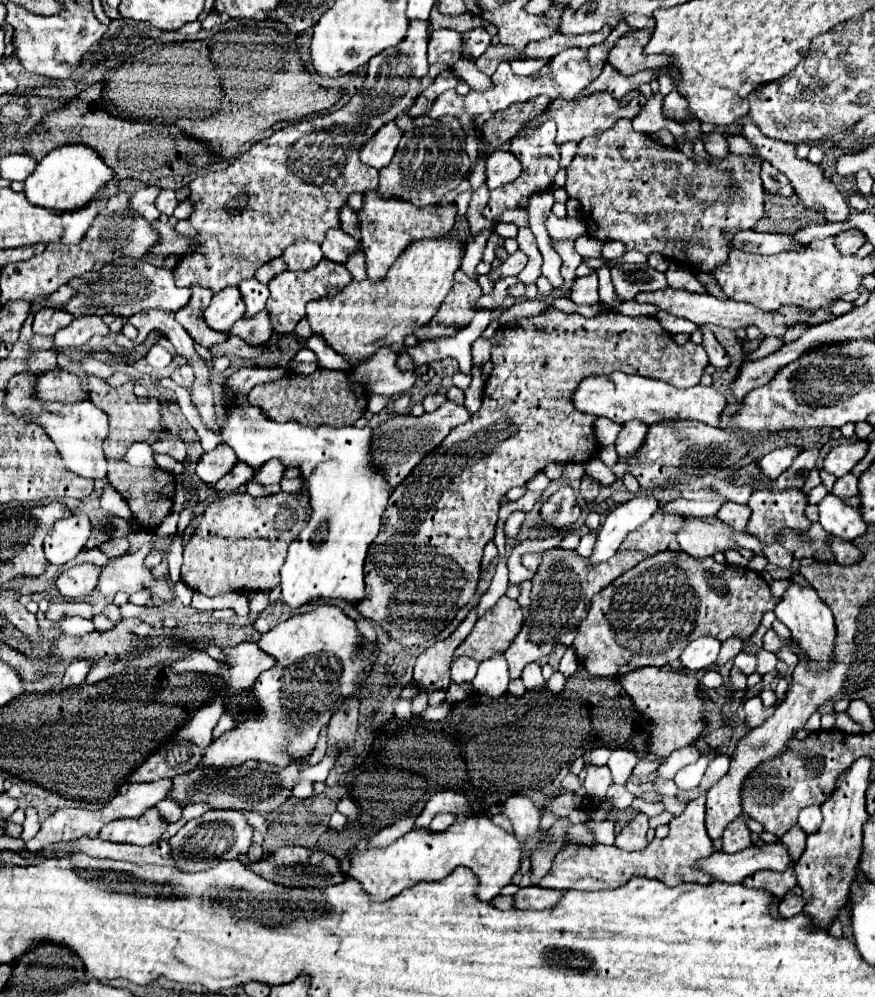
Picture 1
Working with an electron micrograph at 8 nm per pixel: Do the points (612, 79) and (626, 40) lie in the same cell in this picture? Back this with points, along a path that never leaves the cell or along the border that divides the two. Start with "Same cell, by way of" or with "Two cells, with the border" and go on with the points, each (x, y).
Two cells, with the border (607, 63), (610, 63), (624, 74), (633, 74), (646, 68), (670, 66)

